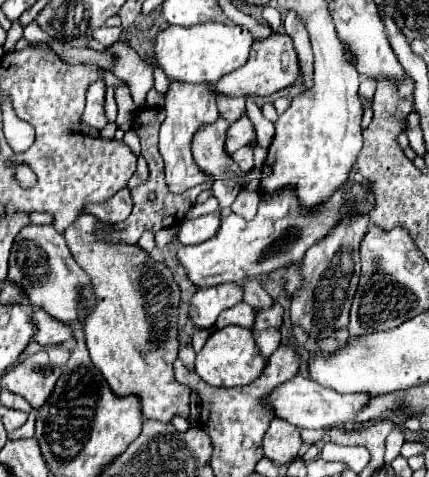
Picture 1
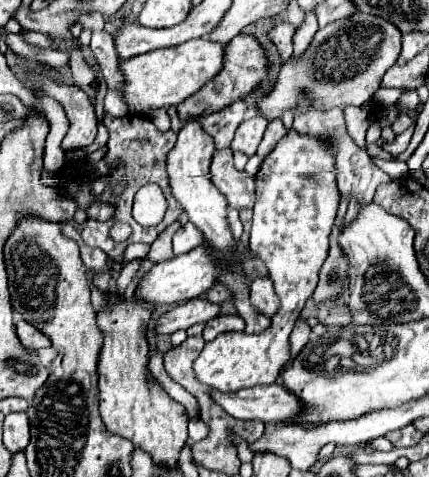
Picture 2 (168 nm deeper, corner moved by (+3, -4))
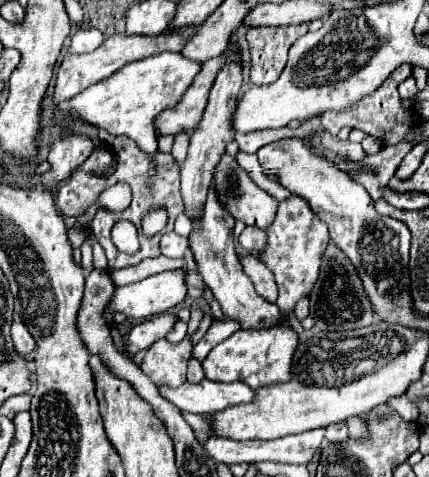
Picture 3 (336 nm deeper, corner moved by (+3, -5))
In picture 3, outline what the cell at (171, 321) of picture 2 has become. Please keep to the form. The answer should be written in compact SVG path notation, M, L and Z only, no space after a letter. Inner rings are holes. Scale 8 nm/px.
M171 312L143 320L141 324L137 324L137 326L131 328L129 340L127 340L127 350L131 354L137 354L139 350L149 348L153 342L165 338L173 330L173 326L177 322L179 322L177 314L171 314Z

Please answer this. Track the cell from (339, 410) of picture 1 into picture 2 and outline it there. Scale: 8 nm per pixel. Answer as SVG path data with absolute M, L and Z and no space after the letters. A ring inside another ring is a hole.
M255 385L233 393L211 389L211 399L231 417L243 421L263 421L281 425L301 413L301 403L283 385Z

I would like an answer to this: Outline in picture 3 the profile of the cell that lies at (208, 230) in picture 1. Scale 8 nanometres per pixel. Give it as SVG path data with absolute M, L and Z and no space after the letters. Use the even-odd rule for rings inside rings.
M167 232L161 238L161 254L167 258L183 258L187 248L189 248L189 240L175 232Z

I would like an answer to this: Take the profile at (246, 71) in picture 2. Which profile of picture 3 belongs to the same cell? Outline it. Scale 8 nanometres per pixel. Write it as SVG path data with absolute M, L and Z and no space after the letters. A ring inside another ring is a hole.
M221 54L203 64L201 74L197 74L193 86L185 92L185 98L181 98L181 102L173 106L173 110L165 110L165 114L157 116L157 122L155 122L157 132L179 134L179 132L189 132L197 128L205 112L209 92L217 78L217 70L221 70L225 62L229 62L229 56Z

